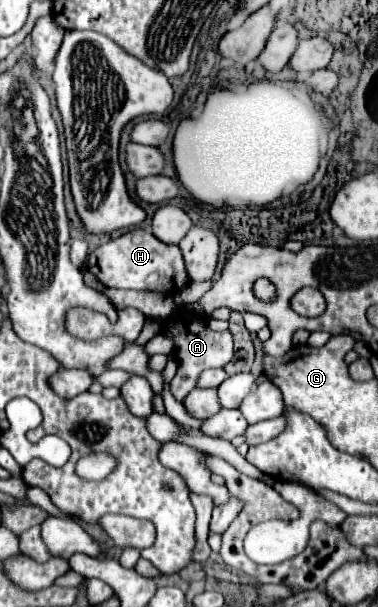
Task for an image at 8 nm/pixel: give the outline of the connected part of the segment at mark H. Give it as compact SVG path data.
M134 228L126 234L100 244L94 252L88 254L88 270L108 288L126 288L126 290L148 290L170 294L188 284L188 274L178 246L168 246L154 238L154 234Z

